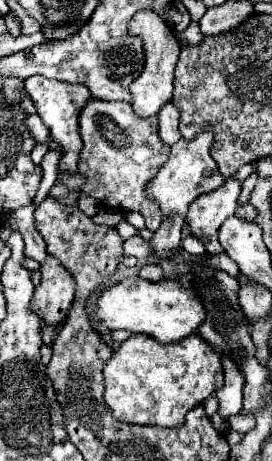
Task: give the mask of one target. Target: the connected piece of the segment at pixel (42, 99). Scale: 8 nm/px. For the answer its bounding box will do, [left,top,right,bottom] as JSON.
[24,76,91,172]

